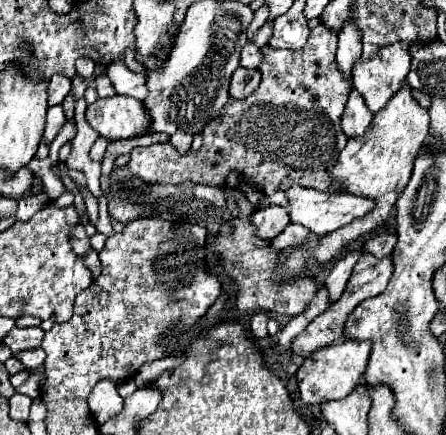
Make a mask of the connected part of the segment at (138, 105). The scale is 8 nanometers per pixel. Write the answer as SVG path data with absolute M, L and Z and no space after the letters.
M133 97L97 99L87 107L89 125L105 139L133 139L151 133L151 119L145 105Z

